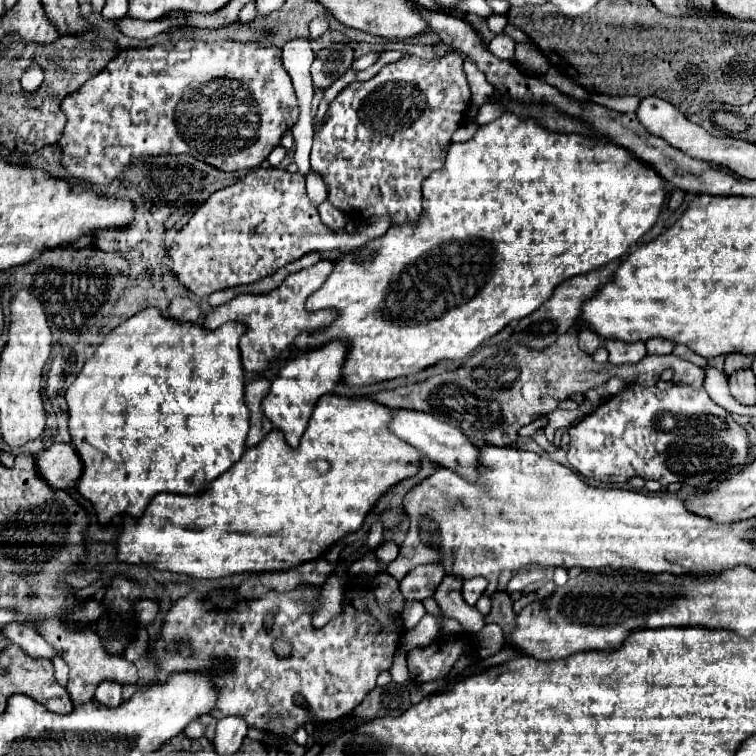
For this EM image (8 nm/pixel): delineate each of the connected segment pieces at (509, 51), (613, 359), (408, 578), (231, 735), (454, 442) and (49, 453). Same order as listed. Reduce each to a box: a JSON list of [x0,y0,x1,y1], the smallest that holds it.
[[488,33,516,59],[604,343,646,365],[400,563,444,599],[214,717,248,755],[388,407,478,481],[38,443,82,489]]

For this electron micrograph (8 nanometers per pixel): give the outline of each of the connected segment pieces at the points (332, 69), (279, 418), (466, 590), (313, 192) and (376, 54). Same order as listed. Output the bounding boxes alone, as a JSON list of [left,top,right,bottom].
[[312,43,354,87],[262,341,348,447],[462,577,488,605],[306,171,326,205],[352,51,382,69]]

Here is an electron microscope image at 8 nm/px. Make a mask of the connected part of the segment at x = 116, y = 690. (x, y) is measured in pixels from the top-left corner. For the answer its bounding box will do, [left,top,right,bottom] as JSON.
[94,681,122,707]

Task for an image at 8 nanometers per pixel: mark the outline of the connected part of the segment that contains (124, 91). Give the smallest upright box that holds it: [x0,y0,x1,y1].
[58,39,298,185]

